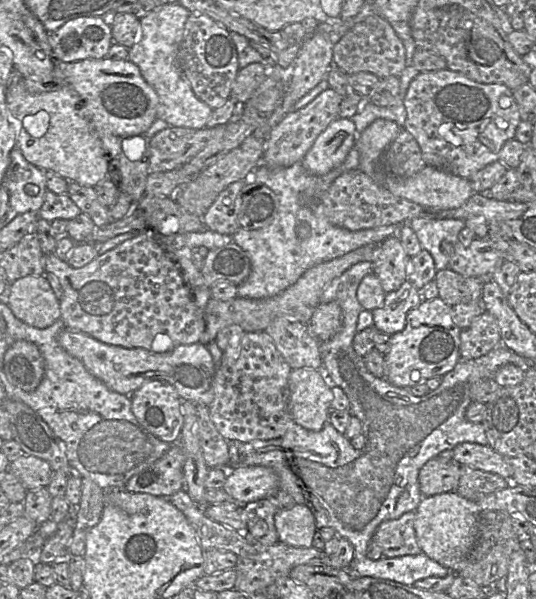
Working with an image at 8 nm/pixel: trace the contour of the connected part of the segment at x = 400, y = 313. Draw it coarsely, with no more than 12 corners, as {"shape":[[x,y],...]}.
{"shape":[[406,280],[372,311],[374,327],[401,332],[408,312],[422,301]]}

